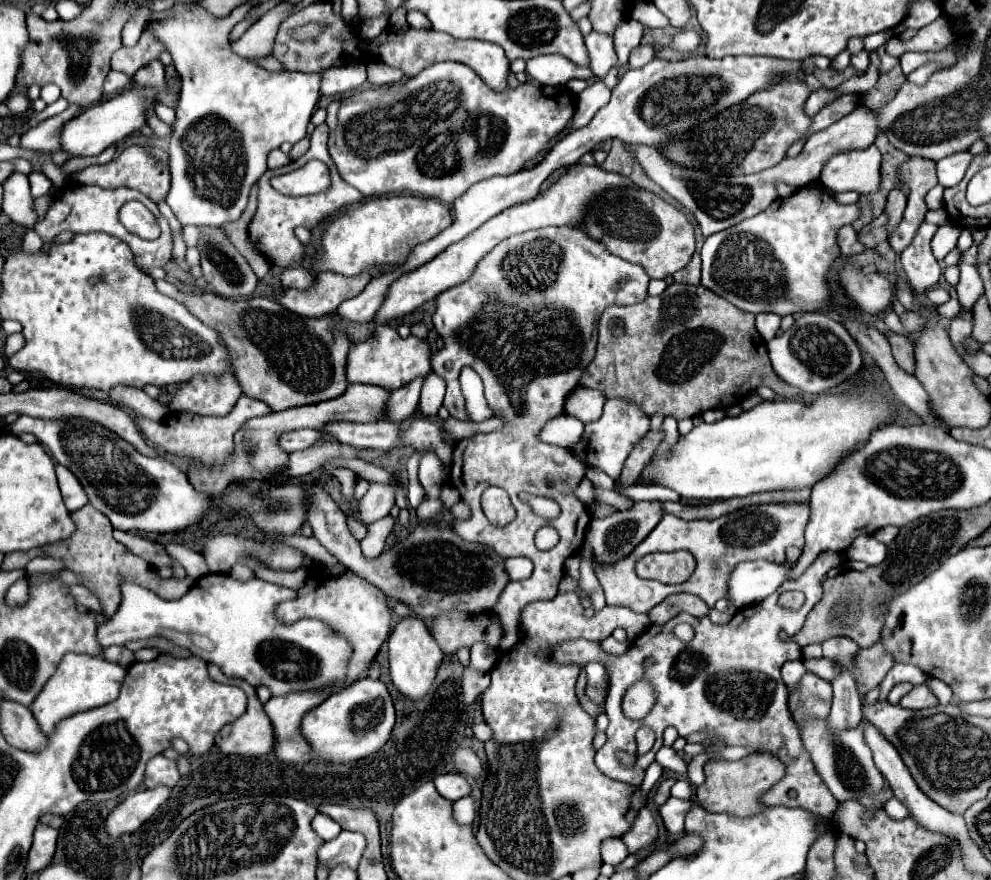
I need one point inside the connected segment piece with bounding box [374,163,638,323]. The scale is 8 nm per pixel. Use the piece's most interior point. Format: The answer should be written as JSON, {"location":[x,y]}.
{"location":[566,201]}

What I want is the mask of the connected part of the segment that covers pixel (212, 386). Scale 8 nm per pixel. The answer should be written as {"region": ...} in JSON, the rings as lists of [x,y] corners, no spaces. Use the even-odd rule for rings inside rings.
{"region":[[[198,375],[178,385],[172,393],[172,411],[192,411],[198,415],[228,415],[242,395],[242,387],[232,375],[208,377]]]}

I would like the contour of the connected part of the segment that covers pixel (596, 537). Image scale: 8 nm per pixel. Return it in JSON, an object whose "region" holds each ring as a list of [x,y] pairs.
{"region":[[[638,501],[628,511],[618,511],[616,515],[606,517],[606,519],[594,519],[590,523],[586,541],[592,545],[594,557],[598,561],[604,561],[604,563],[618,561],[618,559],[626,557],[640,541],[644,541],[648,537],[648,533],[658,525],[662,515],[664,515],[664,511],[660,511],[660,501]]]}

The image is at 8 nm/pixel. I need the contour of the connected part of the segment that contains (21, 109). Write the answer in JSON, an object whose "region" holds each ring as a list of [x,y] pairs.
{"region":[[[10,95],[8,99],[6,99],[6,105],[8,105],[8,109],[14,113],[14,115],[22,115],[22,113],[26,113],[28,111],[28,107],[30,107],[30,101],[24,97],[24,95]]]}

